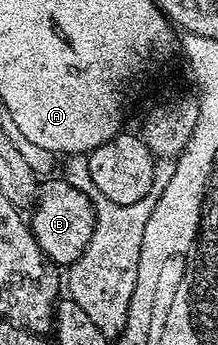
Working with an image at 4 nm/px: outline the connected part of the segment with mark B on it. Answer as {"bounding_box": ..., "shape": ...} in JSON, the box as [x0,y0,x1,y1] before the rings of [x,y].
{"bounding_box":[31,177,96,269],"shape":[[[63,177],[53,179],[40,188],[32,208],[31,230],[39,249],[57,264],[58,268],[68,269],[87,249],[91,241],[93,226],[96,223],[96,213],[93,203],[87,194],[80,192]]]}

